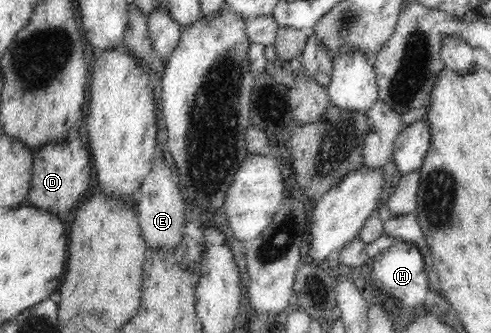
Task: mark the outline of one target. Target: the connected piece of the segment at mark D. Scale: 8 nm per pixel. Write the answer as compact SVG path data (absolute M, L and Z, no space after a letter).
M76 128L63 141L48 143L34 151L31 187L26 197L33 207L46 209L59 217L65 217L69 209L74 209L89 189L91 183L91 158L88 144L83 142Z

